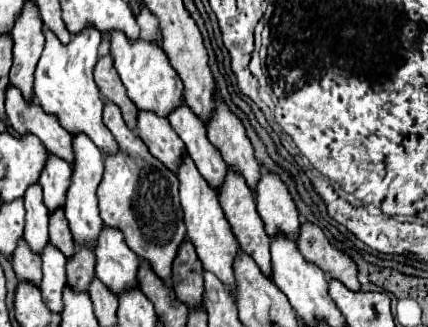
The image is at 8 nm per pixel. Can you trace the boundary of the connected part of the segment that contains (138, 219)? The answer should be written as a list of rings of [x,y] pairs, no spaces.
[[[108,101],[104,103],[104,125],[114,135],[114,139],[118,143],[118,151],[104,153],[104,177],[102,177],[102,181],[98,185],[98,193],[96,193],[100,217],[106,225],[118,227],[124,233],[124,239],[130,245],[130,249],[138,257],[148,259],[152,269],[156,271],[156,275],[162,277],[166,283],[170,283],[170,267],[176,257],[176,249],[186,239],[186,225],[182,219],[182,207],[180,207],[180,199],[178,199],[178,177],[174,173],[170,173],[170,169],[166,169],[166,165],[162,165],[162,161],[158,161],[150,153],[146,143],[132,129],[126,127],[126,121],[122,121],[122,111],[114,103],[108,103]]]

